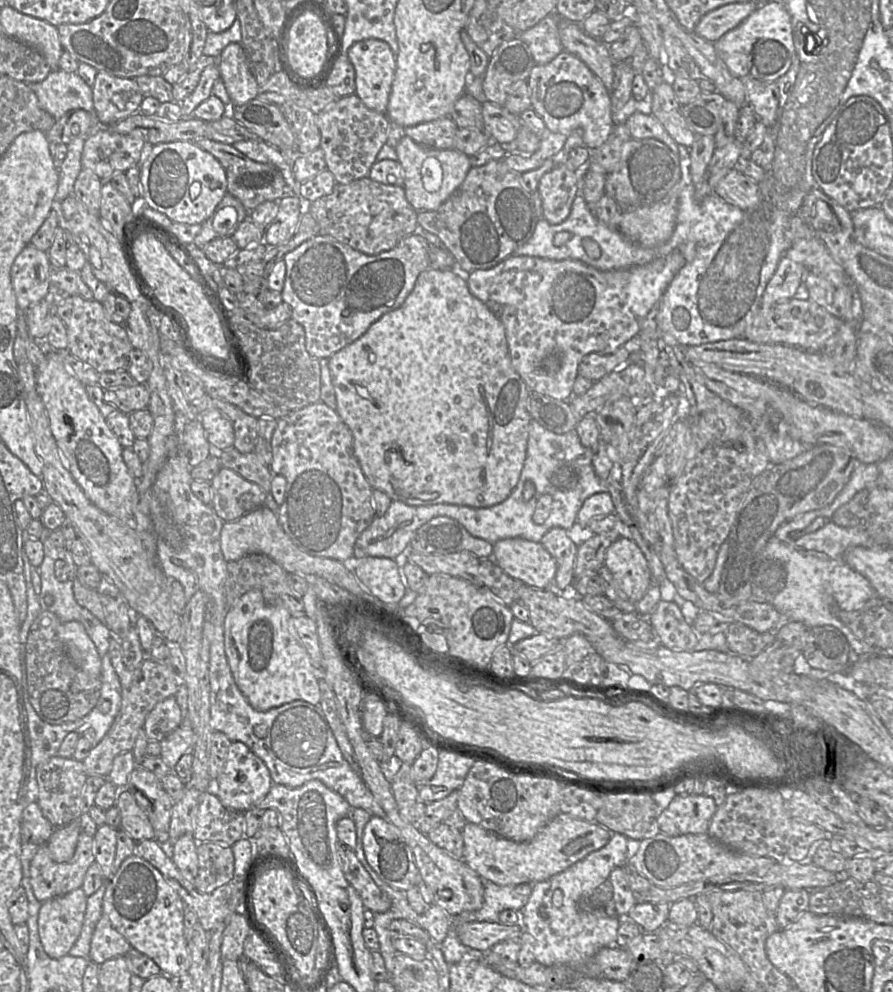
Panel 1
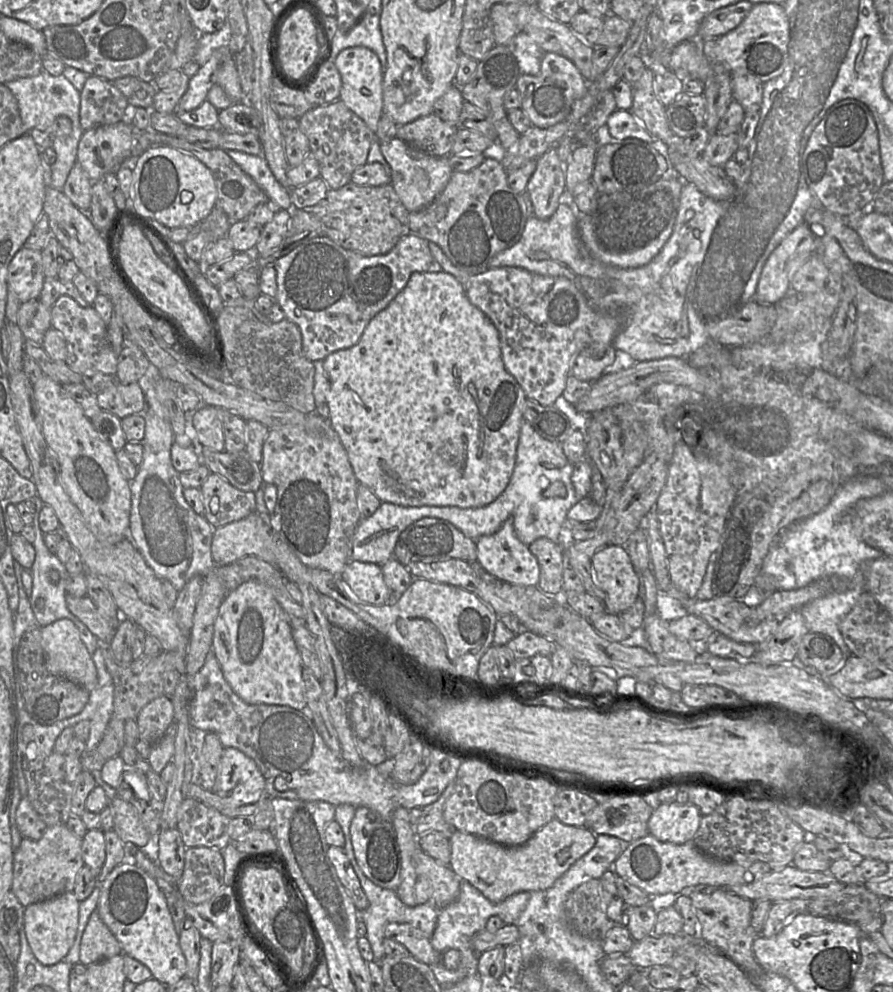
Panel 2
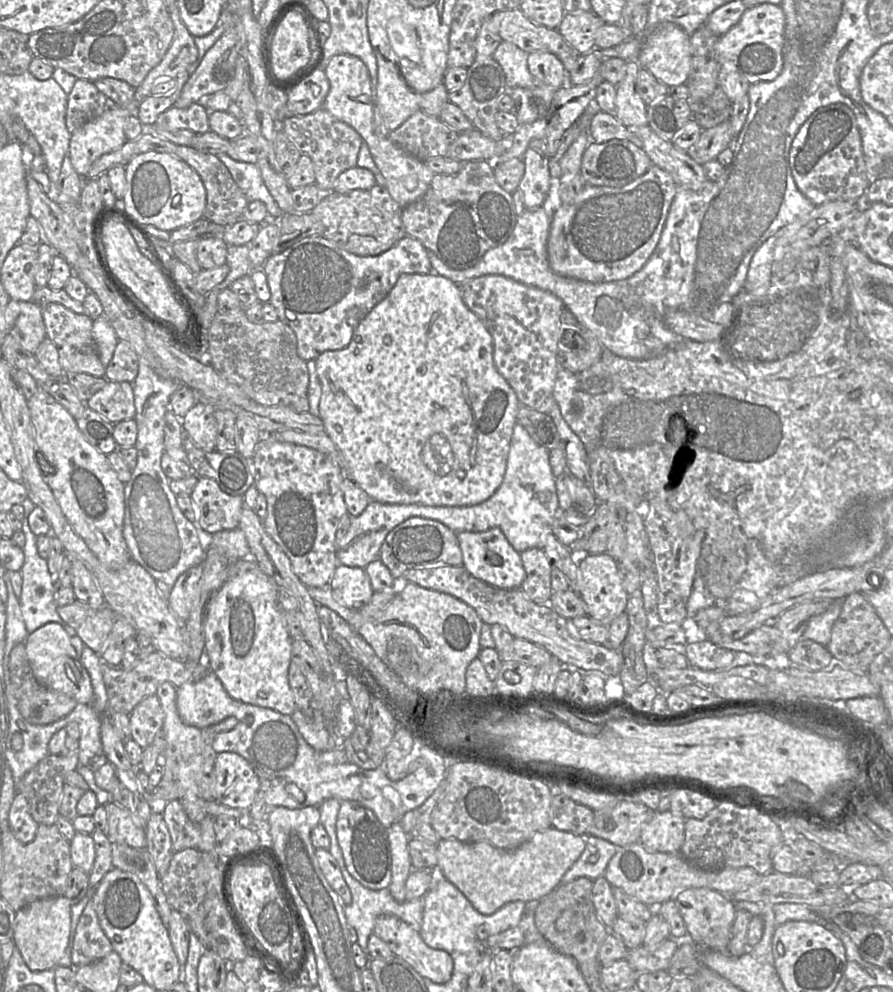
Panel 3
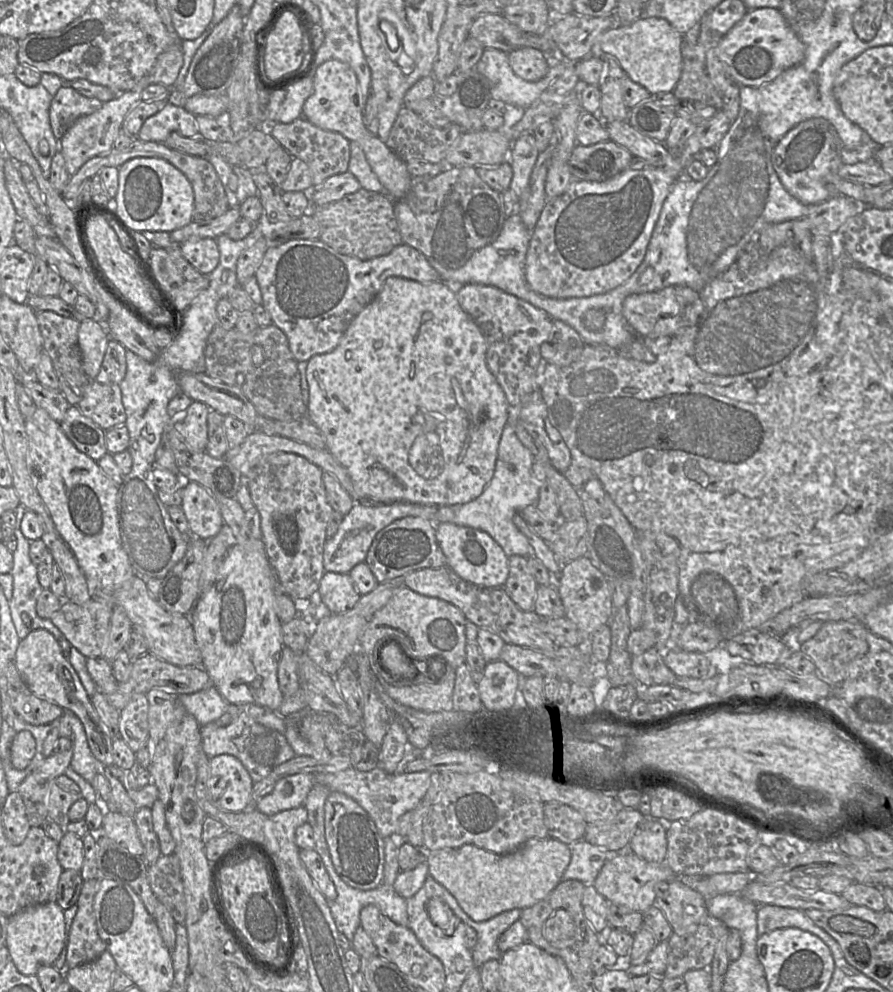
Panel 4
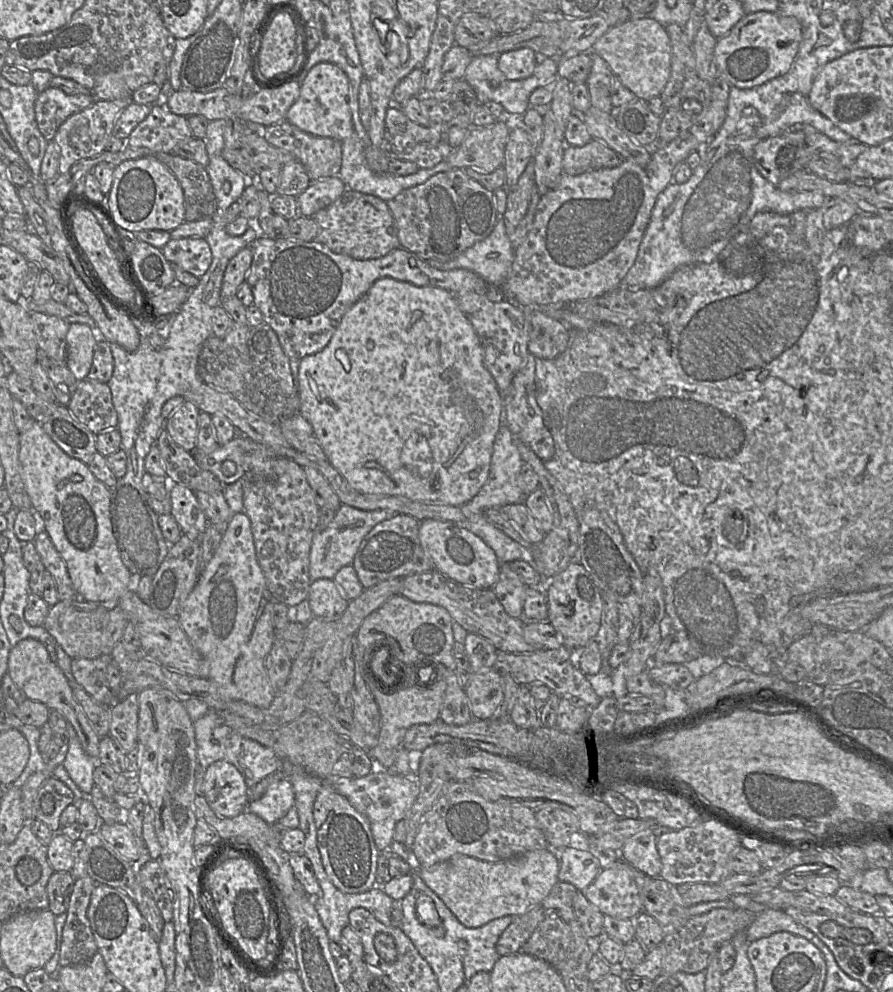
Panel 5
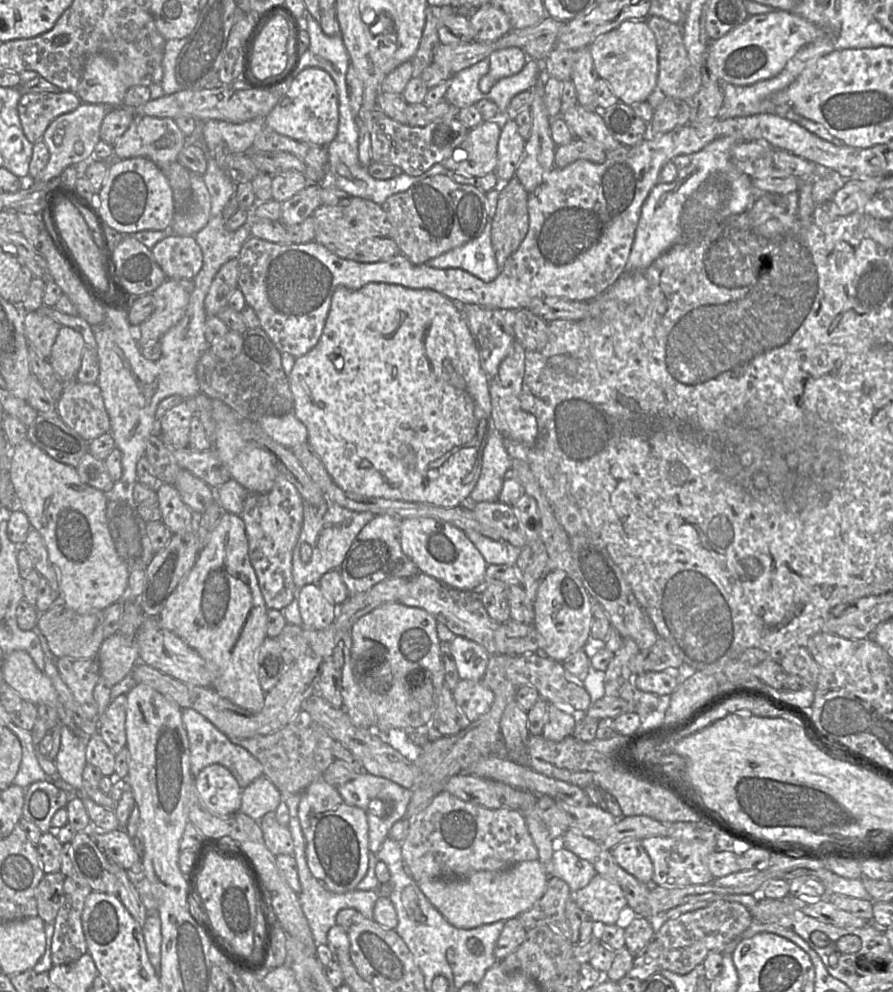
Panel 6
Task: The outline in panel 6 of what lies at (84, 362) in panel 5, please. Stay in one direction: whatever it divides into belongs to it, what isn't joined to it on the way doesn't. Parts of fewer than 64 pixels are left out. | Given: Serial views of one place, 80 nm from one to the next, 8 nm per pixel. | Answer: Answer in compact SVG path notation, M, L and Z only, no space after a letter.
M61 327L47 359L61 381L76 381L85 348L82 334L70 327Z

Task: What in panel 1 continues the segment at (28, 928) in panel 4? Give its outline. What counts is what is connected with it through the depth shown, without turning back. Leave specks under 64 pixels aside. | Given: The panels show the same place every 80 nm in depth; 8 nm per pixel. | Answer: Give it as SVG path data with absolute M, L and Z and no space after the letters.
M78 888L42 903L37 917L38 936L50 958L69 955L82 929L87 899Z

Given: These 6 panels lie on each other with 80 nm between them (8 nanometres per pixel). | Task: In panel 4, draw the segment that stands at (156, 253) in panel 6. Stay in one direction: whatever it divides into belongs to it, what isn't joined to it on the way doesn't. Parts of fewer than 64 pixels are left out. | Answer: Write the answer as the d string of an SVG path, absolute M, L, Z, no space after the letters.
M216 239L188 240L180 244L180 249L183 257L202 275L209 275L219 263Z

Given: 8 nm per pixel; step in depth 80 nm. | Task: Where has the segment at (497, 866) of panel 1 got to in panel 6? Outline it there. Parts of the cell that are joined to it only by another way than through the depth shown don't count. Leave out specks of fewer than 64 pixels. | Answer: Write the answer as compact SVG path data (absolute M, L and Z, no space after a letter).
M538 859L514 864L503 870L477 871L465 878L434 878L418 883L428 901L454 927L472 929L518 917L544 895L550 875Z

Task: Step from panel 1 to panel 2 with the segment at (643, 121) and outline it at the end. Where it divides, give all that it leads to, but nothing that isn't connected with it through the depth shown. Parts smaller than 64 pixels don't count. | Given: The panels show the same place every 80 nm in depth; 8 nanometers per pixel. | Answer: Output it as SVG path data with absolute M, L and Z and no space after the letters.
M615 110L608 118L605 127L610 139L641 139L652 143L653 136L630 111Z

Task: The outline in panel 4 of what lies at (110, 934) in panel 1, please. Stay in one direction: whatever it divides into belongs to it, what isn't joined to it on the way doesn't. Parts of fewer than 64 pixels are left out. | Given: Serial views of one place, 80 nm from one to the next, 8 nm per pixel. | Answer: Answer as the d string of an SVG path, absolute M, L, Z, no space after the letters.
M101 878L83 882L77 900L77 913L67 935L66 967L72 968L96 960L106 951L106 944L99 937L94 915L94 897Z

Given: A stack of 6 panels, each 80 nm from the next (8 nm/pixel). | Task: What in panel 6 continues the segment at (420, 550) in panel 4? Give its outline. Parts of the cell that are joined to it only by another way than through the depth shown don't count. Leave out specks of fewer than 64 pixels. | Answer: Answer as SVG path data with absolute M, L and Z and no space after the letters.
M375 515L358 533L338 568L350 596L364 592L386 579L411 578L420 573L416 564L402 551L401 520L393 515Z

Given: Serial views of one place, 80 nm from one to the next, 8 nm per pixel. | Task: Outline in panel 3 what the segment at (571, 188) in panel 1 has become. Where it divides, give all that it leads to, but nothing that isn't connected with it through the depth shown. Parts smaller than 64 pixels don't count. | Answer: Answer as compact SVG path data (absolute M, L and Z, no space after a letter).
M534 139L529 143L522 157L525 171L517 189L522 192L527 209L536 209L542 206L547 199L552 185L549 172L551 156L545 152L542 140Z

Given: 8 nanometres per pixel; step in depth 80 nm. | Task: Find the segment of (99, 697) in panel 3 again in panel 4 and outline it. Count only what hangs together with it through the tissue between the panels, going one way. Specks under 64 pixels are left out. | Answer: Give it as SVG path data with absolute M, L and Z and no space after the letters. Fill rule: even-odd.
M37 624L37 627L33 630L31 630L30 632L28 632L27 634L24 634L23 636L21 636L18 632L18 636L21 640L25 639L31 632L37 630L37 629L46 629L49 632L51 632L54 637L56 638L56 640L59 642L64 655L66 656L66 658L69 660L69 662L71 663L71 665L73 666L73 668L75 669L75 671L77 672L85 690L87 691L88 694L93 695L97 690L95 683L93 682L93 680L91 679L88 671L87 671L87 667L86 667L86 662L88 660L88 658L86 658L83 654L81 654L74 646L72 646L69 641L65 638L65 636L63 635L63 633L55 626L52 624ZM65 712L70 715L67 722L73 730L73 736L70 738L73 744L70 768L91 783L96 774L102 773L104 765L92 754L80 720L73 713Z

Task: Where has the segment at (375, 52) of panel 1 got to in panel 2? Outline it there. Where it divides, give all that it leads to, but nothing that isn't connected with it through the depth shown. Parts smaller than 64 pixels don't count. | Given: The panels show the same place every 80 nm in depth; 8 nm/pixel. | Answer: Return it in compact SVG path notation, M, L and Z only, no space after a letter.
M355 46L344 49L334 59L342 86L338 100L361 118L368 128L376 132L378 121L383 115L383 72L384 68L378 55L369 48Z

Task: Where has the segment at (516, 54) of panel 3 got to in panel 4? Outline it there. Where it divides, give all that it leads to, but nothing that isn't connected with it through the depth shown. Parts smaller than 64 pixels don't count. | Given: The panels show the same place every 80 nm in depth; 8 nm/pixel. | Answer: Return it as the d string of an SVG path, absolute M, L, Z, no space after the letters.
M493 48L485 49L474 68L490 82L492 100L500 100L507 106L526 109L538 101L540 95L568 65L564 60L550 61L548 72L543 78L527 81L512 70L508 52Z

